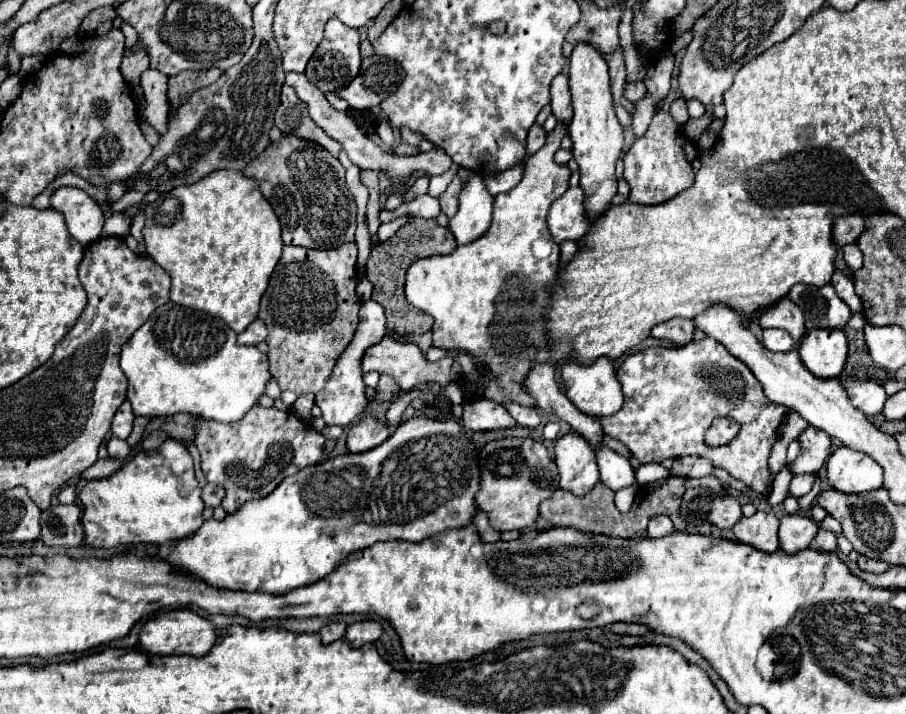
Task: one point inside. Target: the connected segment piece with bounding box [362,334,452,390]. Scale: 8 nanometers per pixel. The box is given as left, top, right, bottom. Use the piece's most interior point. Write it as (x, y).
(403, 360)

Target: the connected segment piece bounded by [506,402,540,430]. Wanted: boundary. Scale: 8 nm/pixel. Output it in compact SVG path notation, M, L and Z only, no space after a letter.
M508 404L506 410L510 412L510 416L520 424L520 426L526 426L530 430L534 430L538 424L540 424L540 416L536 412L536 408L528 408L528 406L520 406L520 404Z

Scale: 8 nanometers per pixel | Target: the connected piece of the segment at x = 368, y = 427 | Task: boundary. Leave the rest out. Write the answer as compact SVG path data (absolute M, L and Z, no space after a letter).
M362 416L360 424L348 428L348 450L350 452L366 452L374 446L382 444L390 436L390 428L386 422L380 422L372 416Z

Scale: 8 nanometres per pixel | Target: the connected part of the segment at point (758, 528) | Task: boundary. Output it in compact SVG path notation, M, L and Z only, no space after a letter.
M756 512L750 518L740 518L732 528L738 542L750 544L764 552L778 550L778 516L772 512Z

